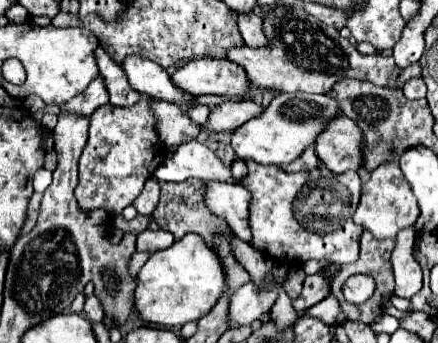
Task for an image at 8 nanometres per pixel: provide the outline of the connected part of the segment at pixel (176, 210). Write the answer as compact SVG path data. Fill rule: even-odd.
M187 179L183 183L167 183L161 181L161 197L159 203L153 211L153 219L157 221L157 225L165 231L171 231L175 235L175 239L181 239L187 233L197 233L207 247L211 247L223 265L223 273L227 283L231 285L231 291L237 291L237 287L241 287L243 283L249 281L249 273L243 269L243 265L235 259L235 255L231 253L231 239L233 239L233 231L229 229L227 221L223 217L217 217L215 213L209 211L209 207L205 205L205 183L199 179Z

